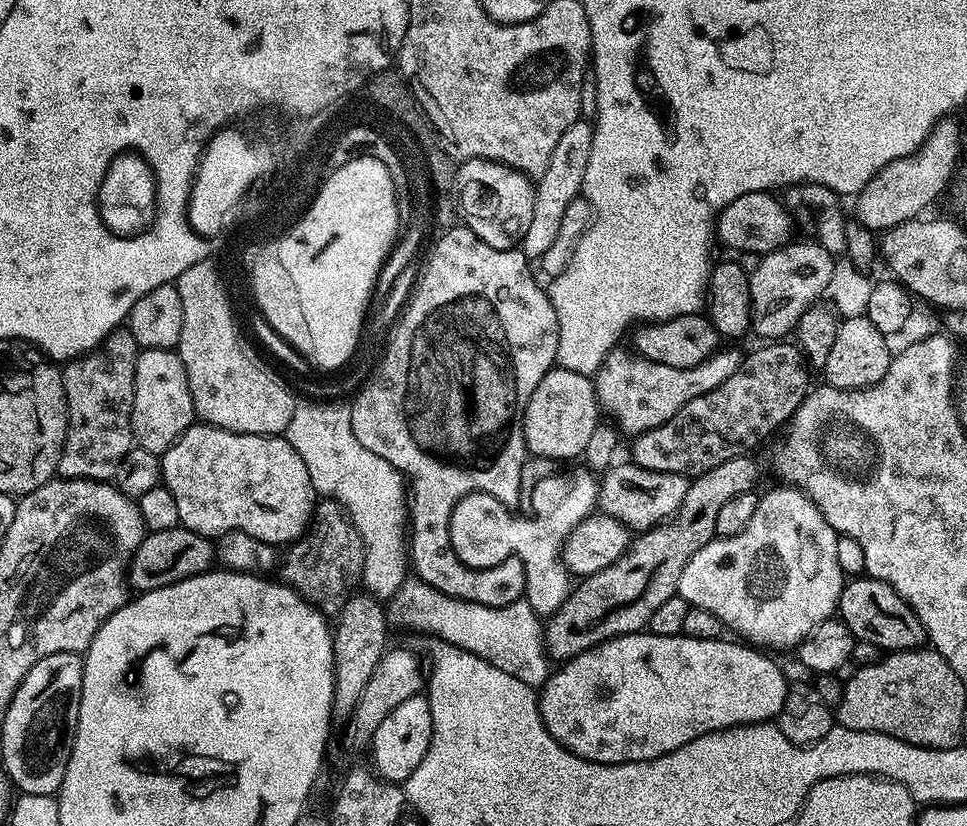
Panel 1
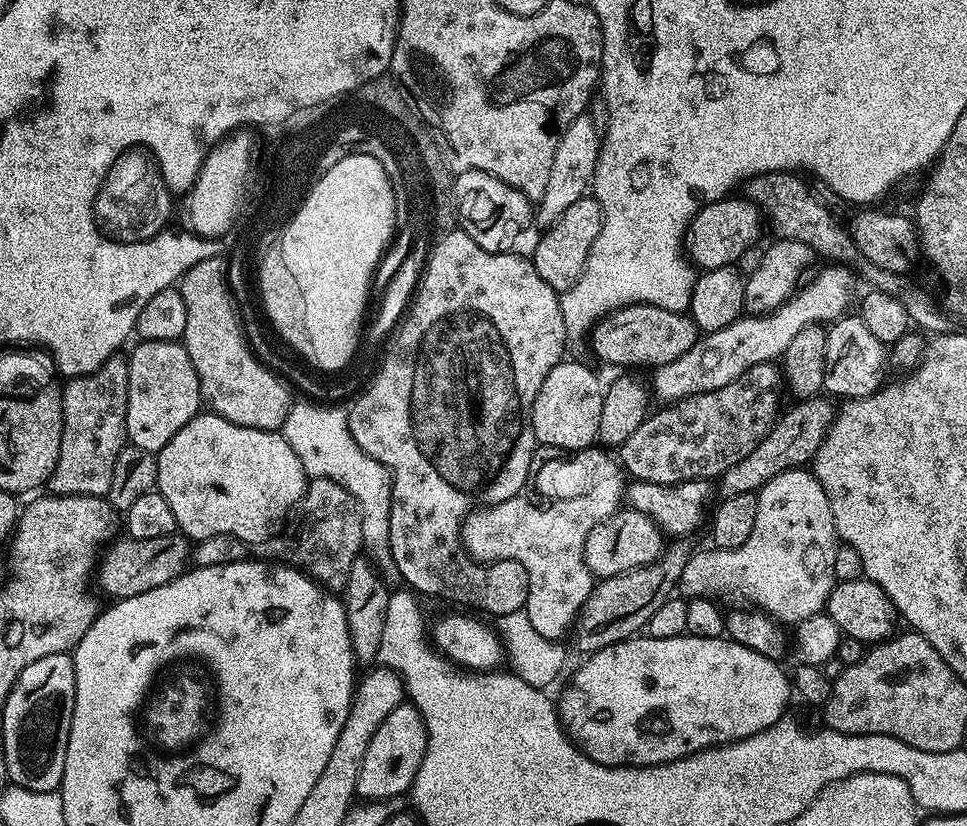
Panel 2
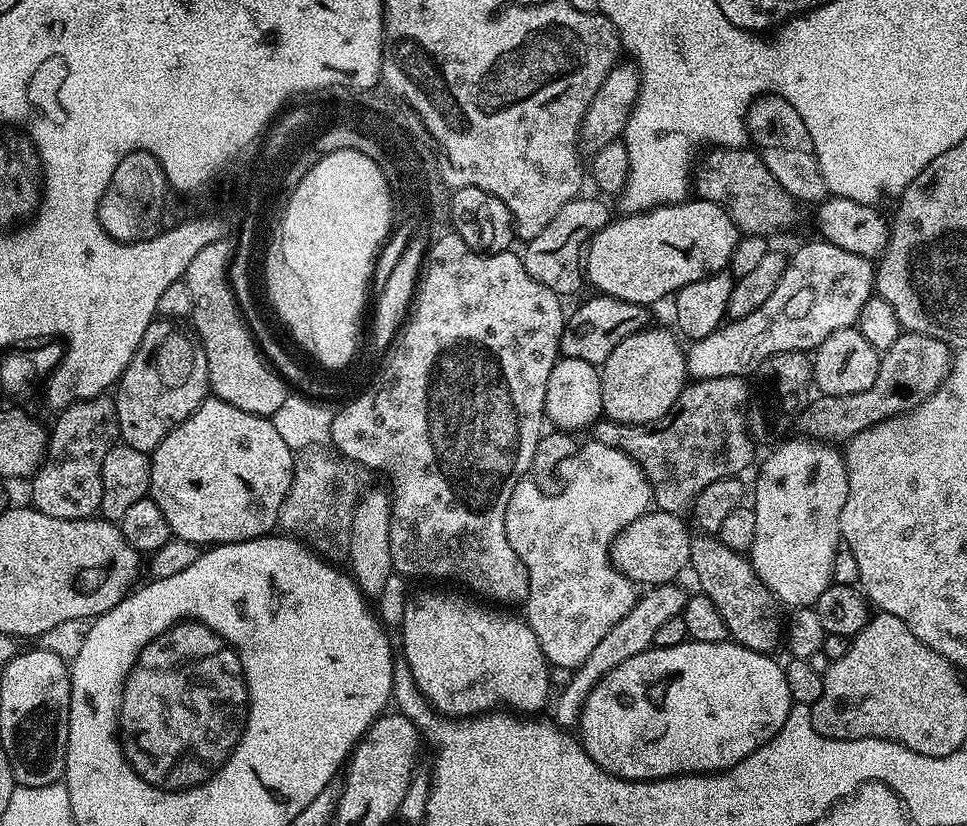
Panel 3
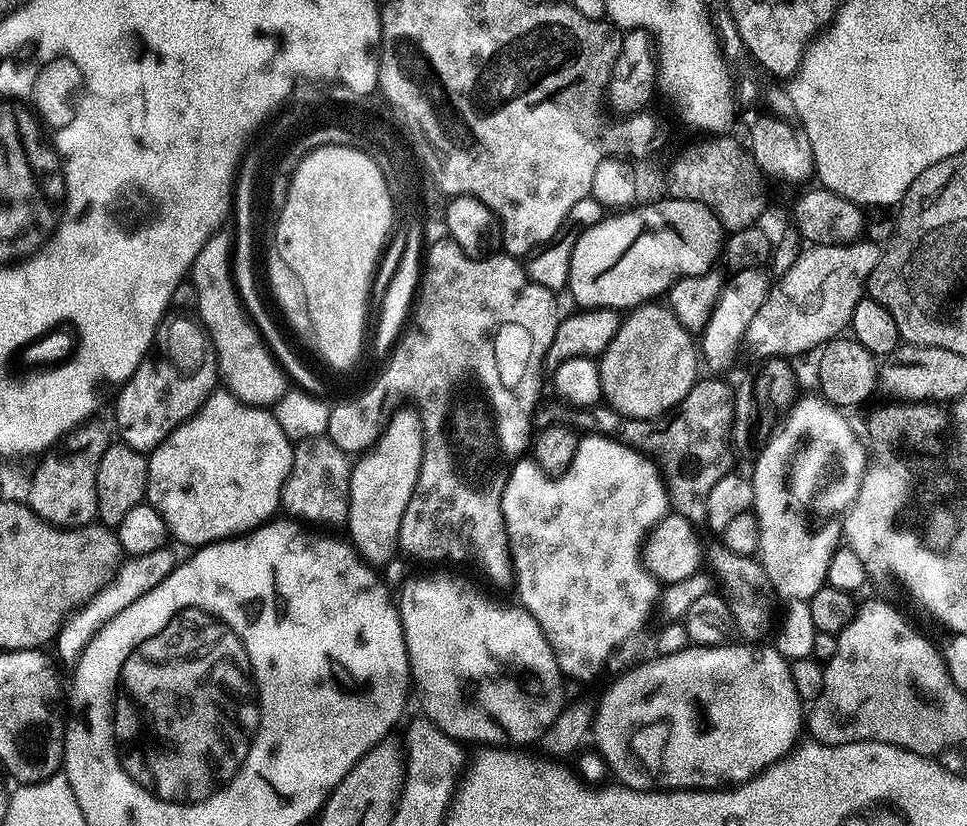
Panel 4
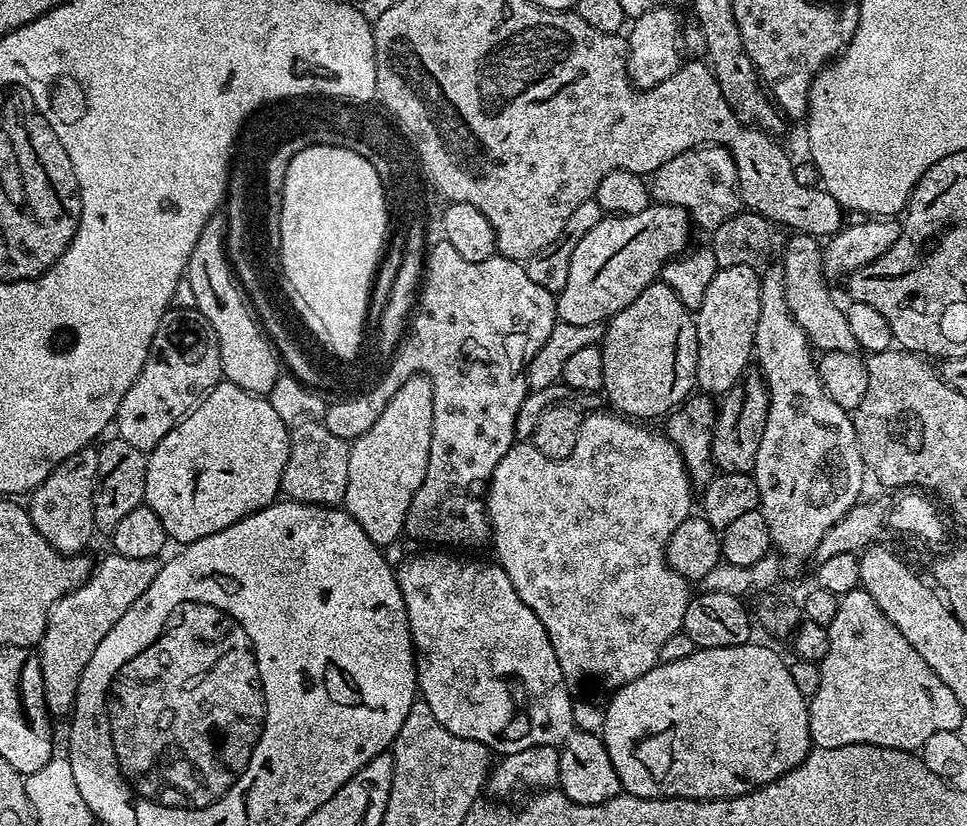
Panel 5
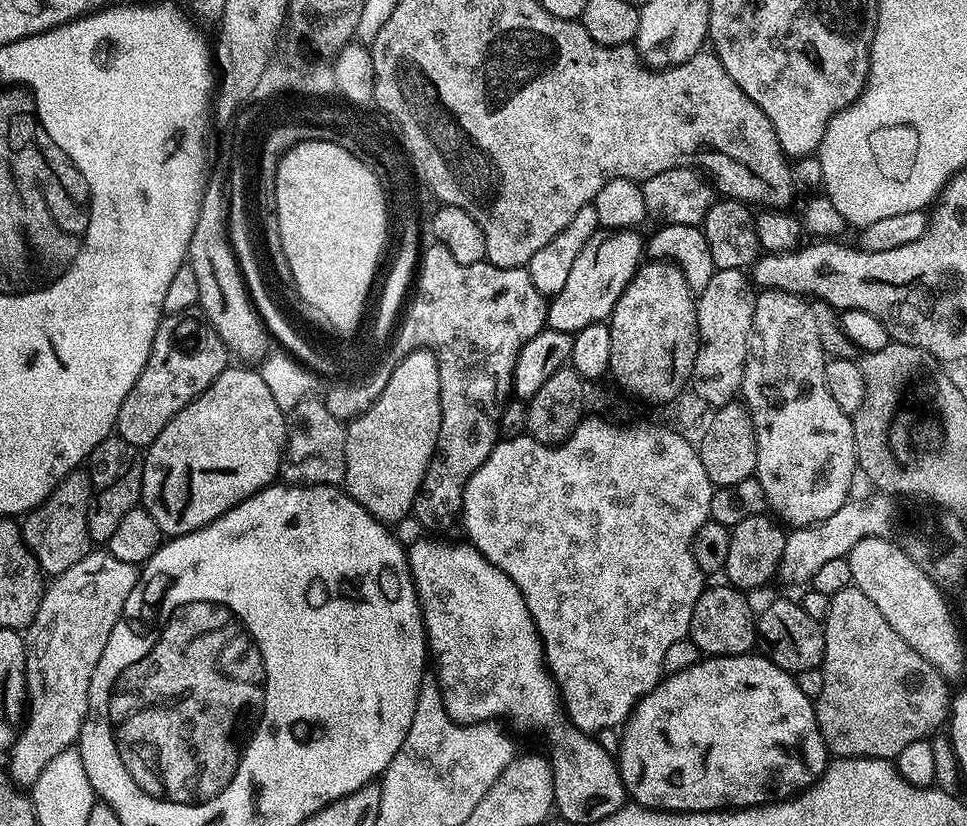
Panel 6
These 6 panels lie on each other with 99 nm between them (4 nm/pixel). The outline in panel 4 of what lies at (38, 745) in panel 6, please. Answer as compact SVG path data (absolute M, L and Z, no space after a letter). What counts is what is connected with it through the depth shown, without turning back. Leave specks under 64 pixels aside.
M165 546L153 550L150 554L125 559L114 579L91 602L85 604L83 608L76 609L65 619L54 641L54 648L60 651L61 658L69 660L69 662L75 661L84 651L84 647L96 637L100 627L106 621L113 620L118 613L126 610L126 606L130 606L130 602L142 598L142 594L154 590L154 586L158 586L158 582L162 582L162 578L166 578L175 570L177 563L178 555L176 556L172 546Z

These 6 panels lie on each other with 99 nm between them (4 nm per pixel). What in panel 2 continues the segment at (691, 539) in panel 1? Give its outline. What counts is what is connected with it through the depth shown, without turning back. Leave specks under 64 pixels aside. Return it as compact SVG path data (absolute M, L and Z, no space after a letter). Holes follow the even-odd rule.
M819 394L809 400L800 400L793 403L794 406L785 416L781 415L776 423L772 425L771 430L730 470L726 470L722 477L722 492L724 496L733 496L734 494L755 493L763 488L770 478L778 474L788 472L792 468L798 468L807 465L815 457L816 452L824 444L828 432L832 429L838 415L837 405L832 405L833 401L827 395ZM669 547L666 555L655 564L635 568L632 572L624 572L621 576L603 577L595 585L587 603L581 609L574 634L577 646L584 654L591 654L637 635L647 625L650 614L654 614L654 610L658 610L658 606L662 606L662 602L666 602L673 595L672 583L683 577L688 557L687 551Z

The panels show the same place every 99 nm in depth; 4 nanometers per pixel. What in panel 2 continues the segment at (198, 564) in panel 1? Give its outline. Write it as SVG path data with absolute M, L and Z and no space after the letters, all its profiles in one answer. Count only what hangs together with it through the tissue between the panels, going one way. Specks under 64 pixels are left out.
M183 534L145 540L114 540L103 549L94 572L95 582L100 583L101 590L112 596L113 601L134 598L138 594L146 594L146 590L166 586L186 571L190 560L190 541Z

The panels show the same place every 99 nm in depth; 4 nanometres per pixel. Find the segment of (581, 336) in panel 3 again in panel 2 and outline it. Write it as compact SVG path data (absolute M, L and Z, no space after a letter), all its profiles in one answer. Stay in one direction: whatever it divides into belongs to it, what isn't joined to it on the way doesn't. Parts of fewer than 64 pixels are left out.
M627 304L596 320L590 328L592 352L604 364L652 364L674 362L690 350L698 339L691 315L662 310L653 304Z

